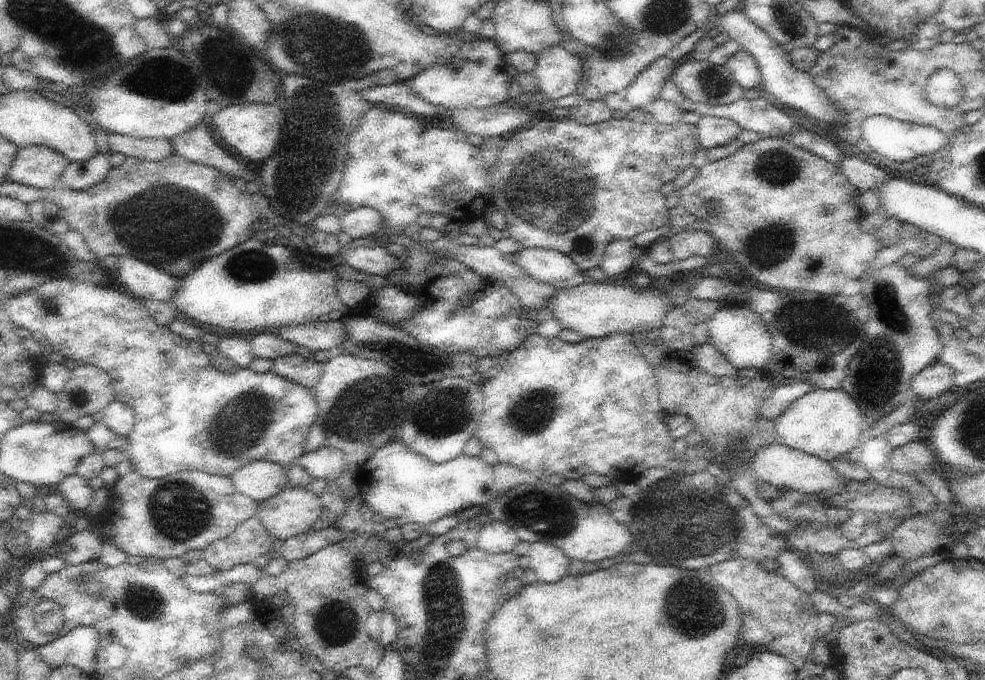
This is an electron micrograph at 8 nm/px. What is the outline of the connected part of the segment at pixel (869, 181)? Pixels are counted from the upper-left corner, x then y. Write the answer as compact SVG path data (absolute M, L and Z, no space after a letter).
M844 156L839 160L839 167L844 171L846 178L859 190L870 190L883 183L890 170L882 170L878 166L872 166L866 160L860 158L848 158Z

